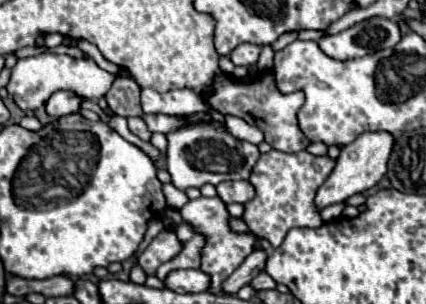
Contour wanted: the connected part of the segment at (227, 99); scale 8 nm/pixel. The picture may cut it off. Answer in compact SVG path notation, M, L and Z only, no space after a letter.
M270 71L252 75L248 79L234 79L230 75L220 75L214 79L212 87L216 89L216 93L204 99L222 115L226 113L236 115L236 117L242 117L246 123L254 123L264 133L266 143L272 149L278 149L284 153L298 153L310 145L310 141L304 137L304 133L300 133L300 127L296 125L296 111L304 103L304 93L282 95L276 89L276 83Z

